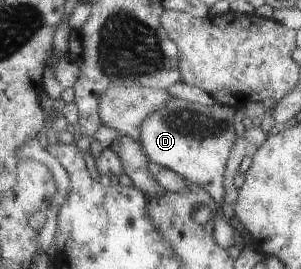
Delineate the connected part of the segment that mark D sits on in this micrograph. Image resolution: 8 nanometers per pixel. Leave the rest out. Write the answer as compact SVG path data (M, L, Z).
M170 99L140 123L140 145L149 162L170 169L188 183L200 185L215 203L223 203L223 175L229 151L235 141L235 110L215 103L204 106L182 99Z

